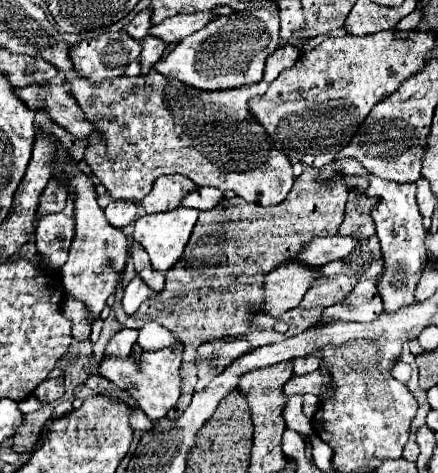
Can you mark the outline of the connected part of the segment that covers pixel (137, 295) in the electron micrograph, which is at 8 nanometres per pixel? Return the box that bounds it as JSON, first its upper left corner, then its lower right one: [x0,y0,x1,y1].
[123,275,157,315]

